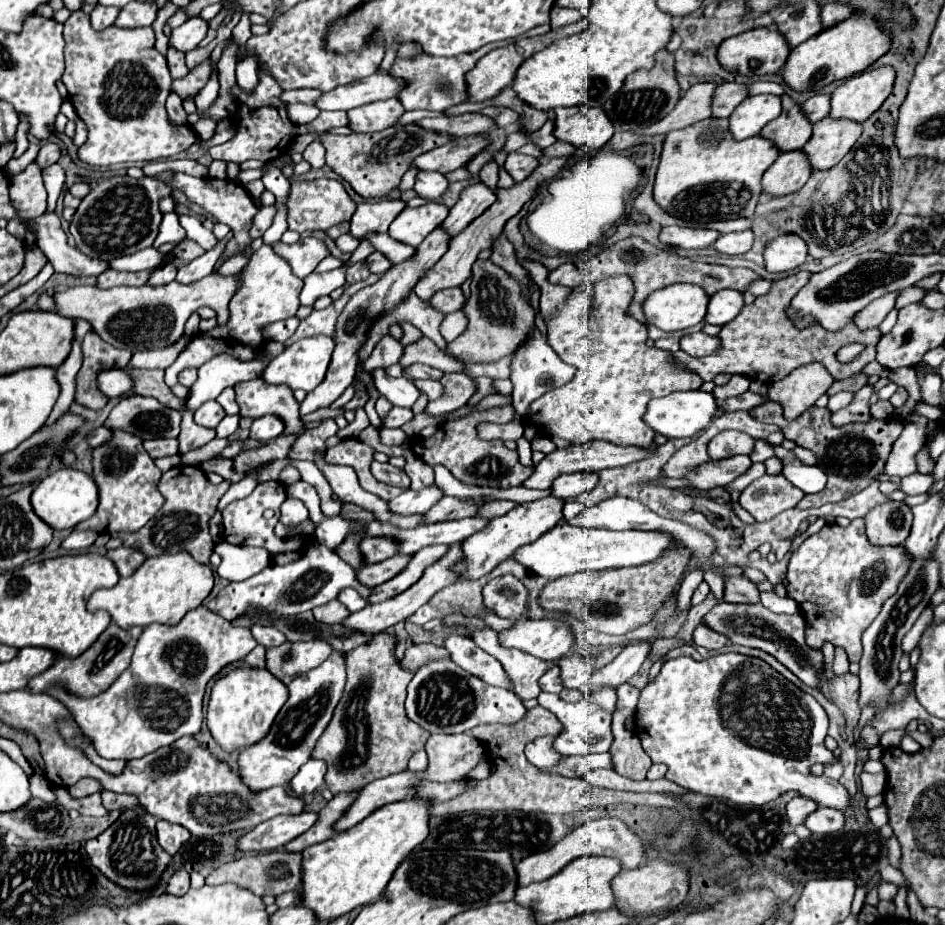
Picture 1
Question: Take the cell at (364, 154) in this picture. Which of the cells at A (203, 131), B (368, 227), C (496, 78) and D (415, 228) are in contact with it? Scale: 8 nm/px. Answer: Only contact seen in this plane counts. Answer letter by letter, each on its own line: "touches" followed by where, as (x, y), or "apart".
A: apart
B: touches (379, 198)
C: apart
D: apart

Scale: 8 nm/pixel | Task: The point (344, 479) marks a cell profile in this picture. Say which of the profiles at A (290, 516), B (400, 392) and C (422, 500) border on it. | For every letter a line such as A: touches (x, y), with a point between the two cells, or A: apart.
A: apart
B: apart
C: touches (400, 514)

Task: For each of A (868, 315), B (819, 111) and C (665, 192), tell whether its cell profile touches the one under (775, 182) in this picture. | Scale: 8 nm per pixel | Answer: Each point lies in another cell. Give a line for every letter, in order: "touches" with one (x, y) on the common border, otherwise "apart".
A: apart
B: apart
C: touches (766, 170)

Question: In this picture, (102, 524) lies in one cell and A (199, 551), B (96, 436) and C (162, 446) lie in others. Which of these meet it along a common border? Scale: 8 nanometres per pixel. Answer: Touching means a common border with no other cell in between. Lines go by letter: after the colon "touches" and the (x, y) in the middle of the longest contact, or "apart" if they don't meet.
A: touches (153, 516)
B: touches (104, 442)
C: touches (146, 451)

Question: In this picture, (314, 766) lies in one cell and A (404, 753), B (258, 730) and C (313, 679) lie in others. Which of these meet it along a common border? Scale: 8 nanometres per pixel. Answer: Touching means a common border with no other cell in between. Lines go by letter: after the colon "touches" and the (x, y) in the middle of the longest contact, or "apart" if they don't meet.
A: touches (326, 768)
B: apart
C: touches (298, 771)

